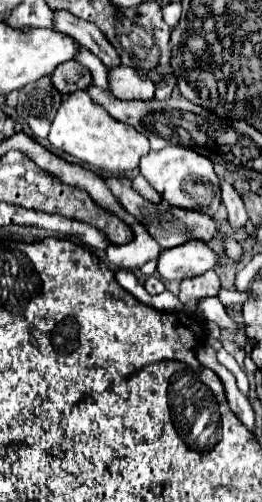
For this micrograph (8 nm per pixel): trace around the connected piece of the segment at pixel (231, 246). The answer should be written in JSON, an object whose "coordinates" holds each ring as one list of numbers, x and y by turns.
{"coordinates":[[225,237,223,243,225,243,225,251,227,251,227,255,229,255,229,261,231,261,231,263,237,263,239,257,243,255,241,245,239,245,235,239,231,239,231,237]]}

